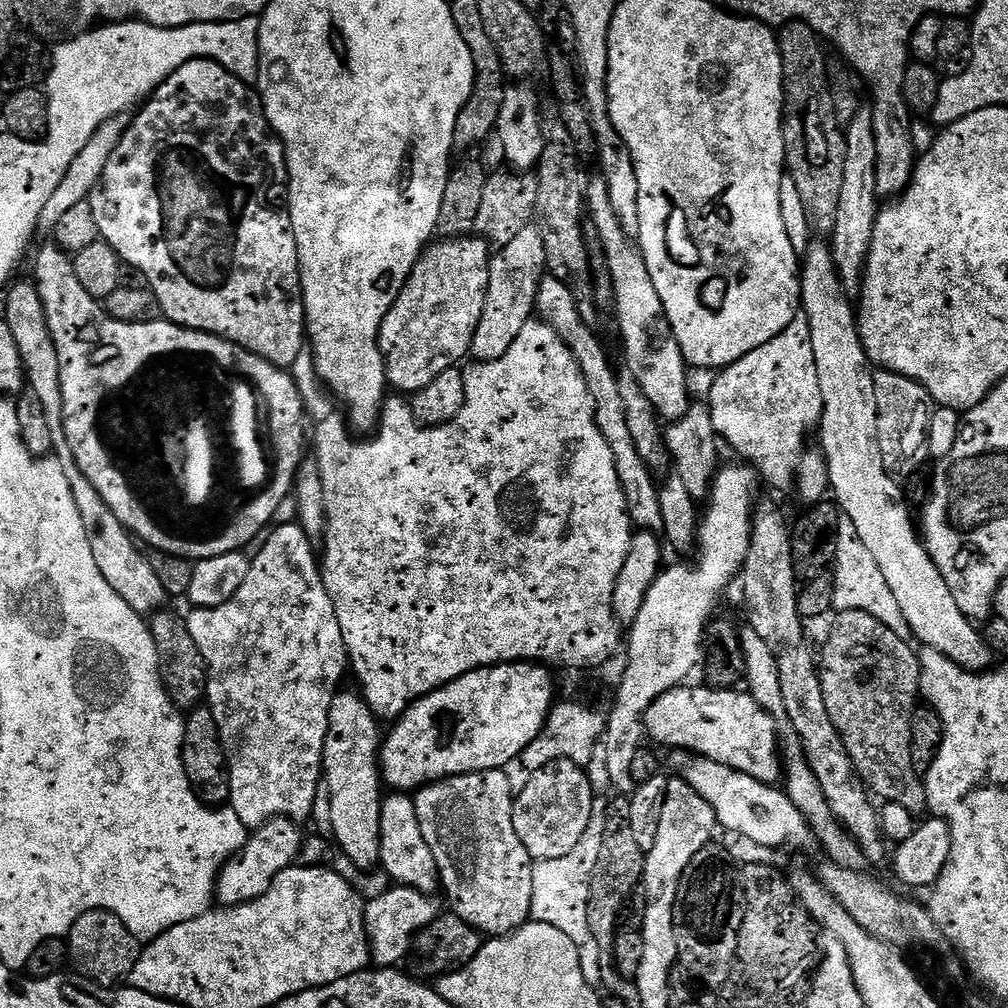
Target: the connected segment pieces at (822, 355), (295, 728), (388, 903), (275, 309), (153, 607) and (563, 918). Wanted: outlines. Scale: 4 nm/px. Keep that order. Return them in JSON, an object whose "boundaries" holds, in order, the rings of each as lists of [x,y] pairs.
{"boundaries":[[[[827,243],[809,244],[807,252],[802,256],[800,302],[802,315],[807,318],[810,326],[810,346],[814,346],[814,366],[818,370],[818,386],[822,390],[824,412],[820,415],[818,425],[821,444],[819,447],[828,462],[831,495],[836,495],[834,500],[841,513],[849,515],[854,522],[863,551],[870,553],[878,564],[903,617],[909,623],[913,637],[916,640],[920,639],[919,643],[923,647],[934,648],[946,654],[946,658],[950,658],[955,664],[961,664],[964,668],[987,669],[993,663],[993,651],[988,647],[981,629],[964,616],[962,610],[958,610],[958,602],[954,602],[954,594],[950,594],[946,578],[942,578],[938,566],[930,558],[923,539],[918,535],[917,525],[915,528],[908,517],[908,504],[896,485],[899,483],[889,474],[886,466],[882,466],[882,454],[878,450],[878,406],[874,402],[874,372],[860,341],[857,309],[853,301],[851,304],[848,300],[851,299],[838,278],[831,247]]],[[[277,523],[267,533],[268,541],[261,546],[260,553],[256,557],[254,555],[251,557],[246,582],[242,582],[242,586],[236,591],[234,598],[230,598],[217,608],[196,608],[186,616],[190,638],[194,638],[194,642],[198,642],[198,650],[202,650],[202,658],[208,667],[206,704],[212,709],[214,722],[218,726],[220,745],[224,747],[230,807],[238,814],[244,827],[249,830],[255,830],[268,820],[274,820],[278,816],[286,816],[289,820],[304,822],[311,812],[313,815],[318,804],[316,791],[321,791],[322,788],[322,757],[328,733],[330,702],[341,687],[340,679],[344,676],[344,668],[346,672],[350,664],[348,652],[344,649],[342,642],[342,626],[338,626],[338,614],[334,614],[334,602],[324,585],[317,553],[316,556],[312,553],[313,541],[304,533],[304,529],[300,527],[299,523],[279,524]]],[[[392,886],[389,892],[369,899],[364,905],[364,929],[368,935],[370,960],[377,969],[399,965],[399,960],[414,948],[414,937],[420,929],[441,915],[442,908],[429,893],[416,888]]],[[[191,60],[165,78],[164,83],[136,114],[132,124],[130,120],[125,127],[114,154],[110,154],[110,162],[90,197],[100,239],[119,254],[123,263],[146,274],[148,287],[160,303],[163,319],[179,324],[182,328],[192,328],[195,332],[209,332],[212,336],[221,336],[237,348],[245,348],[247,352],[262,357],[275,368],[291,369],[295,358],[306,346],[304,291],[300,288],[298,246],[288,209],[288,164],[284,160],[284,145],[269,126],[259,95],[237,76],[227,72],[221,64],[213,60]]],[[[13,283],[7,289],[8,297],[4,300],[2,319],[10,326],[10,334],[14,334],[14,342],[18,346],[18,354],[24,363],[24,378],[30,390],[35,393],[38,402],[42,402],[42,410],[46,410],[46,422],[50,422],[50,438],[52,452],[59,460],[62,470],[66,470],[66,478],[70,482],[70,490],[74,494],[74,502],[78,506],[78,514],[82,514],[82,522],[86,526],[86,534],[90,538],[90,550],[94,550],[94,562],[98,562],[98,570],[102,570],[102,578],[118,590],[118,594],[141,614],[152,614],[165,607],[166,594],[162,590],[162,582],[158,582],[158,574],[154,574],[154,566],[150,566],[147,555],[136,549],[137,541],[131,532],[118,522],[116,515],[106,506],[106,502],[90,486],[86,474],[82,474],[76,465],[74,454],[70,450],[70,442],[66,442],[64,415],[62,414],[62,378],[58,350],[54,346],[54,338],[50,334],[50,326],[46,318],[46,310],[42,298],[38,294],[35,283]]],[[[593,797],[590,823],[577,845],[562,858],[537,861],[533,865],[531,876],[531,919],[535,923],[554,926],[574,942],[579,950],[583,978],[588,985],[595,988],[601,985],[602,952],[598,948],[592,929],[588,926],[590,915],[587,912],[587,903],[591,892],[591,874],[602,851],[607,820],[605,812],[608,804],[607,797]]]]}

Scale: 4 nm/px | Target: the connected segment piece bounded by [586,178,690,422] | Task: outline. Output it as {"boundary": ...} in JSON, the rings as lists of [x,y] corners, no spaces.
{"boundary":[[[602,178],[587,181],[586,212],[590,224],[596,227],[596,236],[600,239],[603,255],[606,257],[606,271],[612,280],[612,304],[616,308],[616,324],[620,327],[620,340],[624,343],[626,371],[642,386],[642,394],[650,398],[657,416],[661,421],[671,422],[686,414],[690,403],[688,397],[688,372],[678,338],[666,319],[666,310],[658,290],[654,290],[654,281],[650,279],[650,270],[646,270],[644,255],[634,243],[633,237],[622,230],[614,206],[610,206],[610,194]]]}

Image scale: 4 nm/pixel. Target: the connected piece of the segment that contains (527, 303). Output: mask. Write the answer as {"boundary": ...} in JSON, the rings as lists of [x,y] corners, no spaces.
{"boundary":[[[529,226],[522,230],[522,234],[515,236],[497,252],[500,253],[491,257],[488,266],[490,282],[486,290],[486,306],[472,339],[471,355],[480,362],[497,360],[510,350],[518,334],[522,334],[522,326],[533,319],[540,280],[546,275],[546,246],[539,227]]]}

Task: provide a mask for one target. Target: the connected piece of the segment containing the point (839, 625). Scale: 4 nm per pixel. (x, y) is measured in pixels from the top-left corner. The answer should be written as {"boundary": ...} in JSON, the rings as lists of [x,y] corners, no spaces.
{"boundary":[[[858,609],[841,612],[836,618],[828,632],[824,653],[819,653],[818,656],[822,694],[826,710],[830,714],[830,722],[834,722],[850,754],[857,776],[875,795],[877,792],[878,795],[885,796],[885,801],[906,806],[906,810],[913,814],[927,813],[929,806],[924,780],[921,773],[917,772],[910,754],[912,711],[918,707],[918,697],[921,695],[920,657],[917,649],[912,649],[909,641],[898,638],[878,618]]]}

